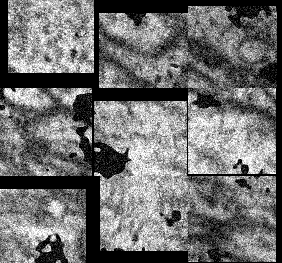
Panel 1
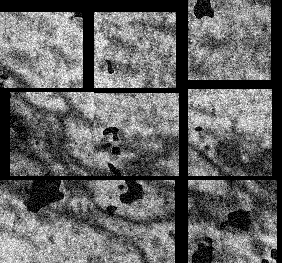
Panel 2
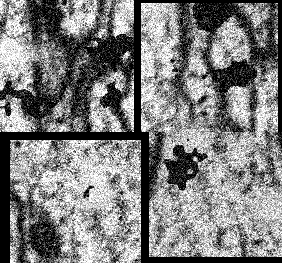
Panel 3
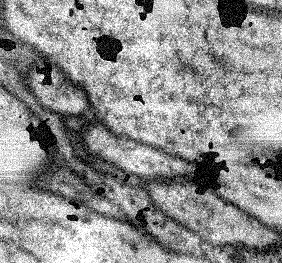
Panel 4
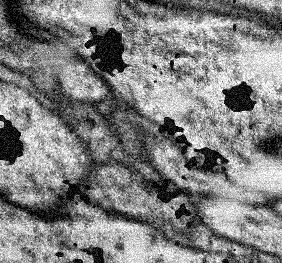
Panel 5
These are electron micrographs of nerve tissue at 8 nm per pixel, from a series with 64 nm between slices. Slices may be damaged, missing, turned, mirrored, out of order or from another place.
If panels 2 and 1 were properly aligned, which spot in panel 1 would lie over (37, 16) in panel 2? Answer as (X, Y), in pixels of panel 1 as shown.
(142, 112)

